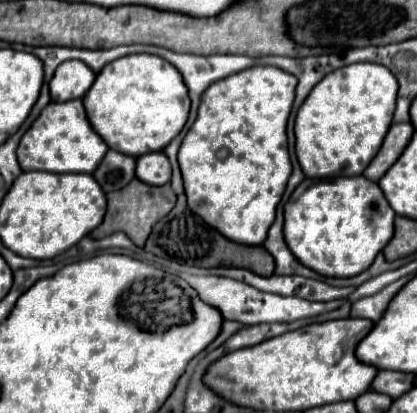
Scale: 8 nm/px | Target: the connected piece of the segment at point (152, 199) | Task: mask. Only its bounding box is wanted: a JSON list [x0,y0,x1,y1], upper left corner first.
[91,179,175,247]

